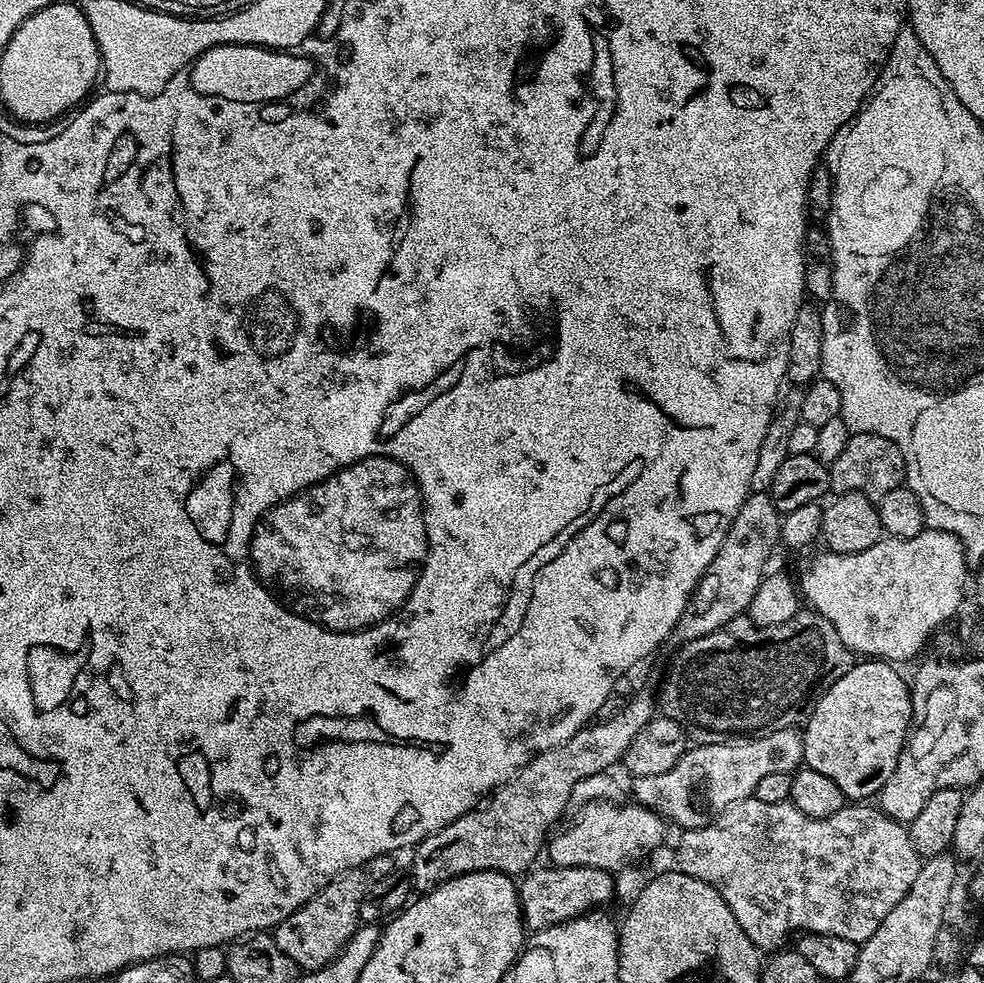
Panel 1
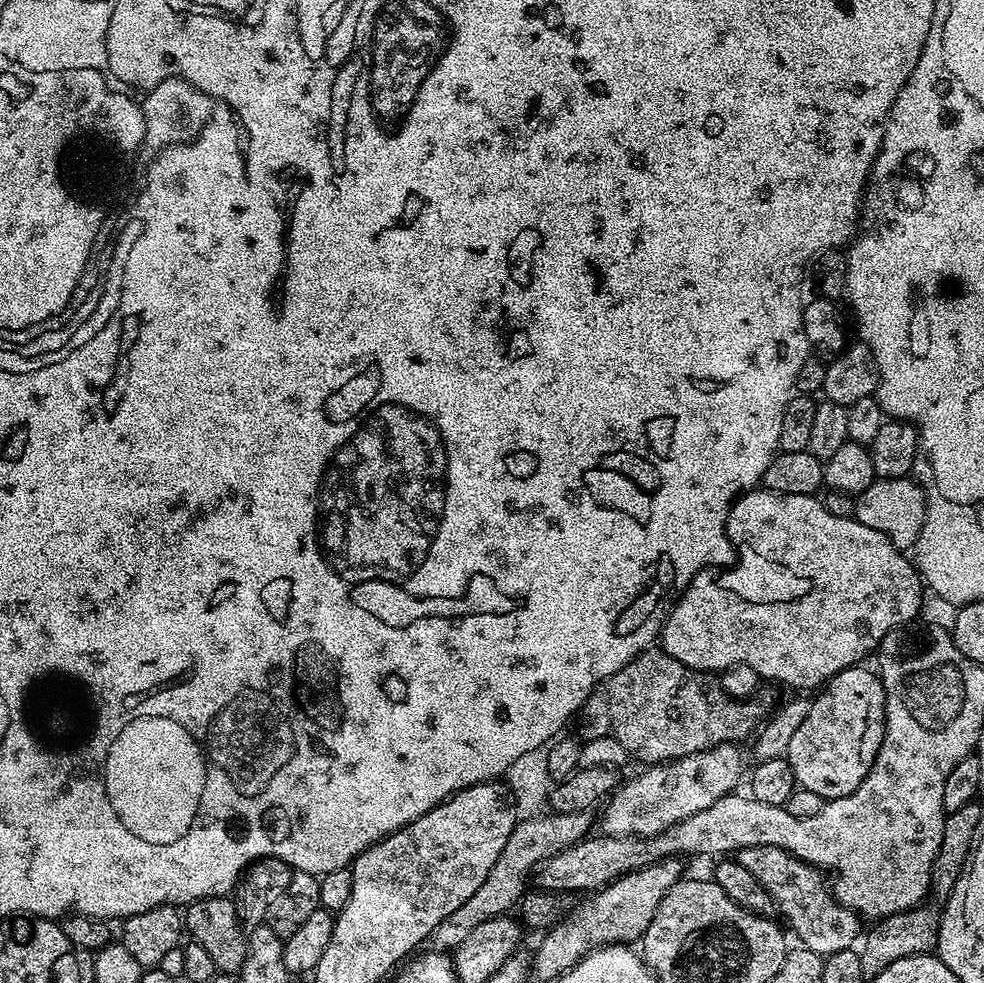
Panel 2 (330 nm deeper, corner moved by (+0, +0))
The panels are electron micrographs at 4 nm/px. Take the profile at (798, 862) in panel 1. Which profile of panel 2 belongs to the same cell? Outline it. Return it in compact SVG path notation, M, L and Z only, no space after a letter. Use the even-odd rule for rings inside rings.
M750 846L741 848L738 859L750 874L772 896L772 903L788 919L787 927L796 931L801 945L815 948L821 956L834 954L837 950L846 950L861 939L861 917L840 904L832 895L829 885L824 884L821 869L807 864L806 861L792 856L778 846Z

